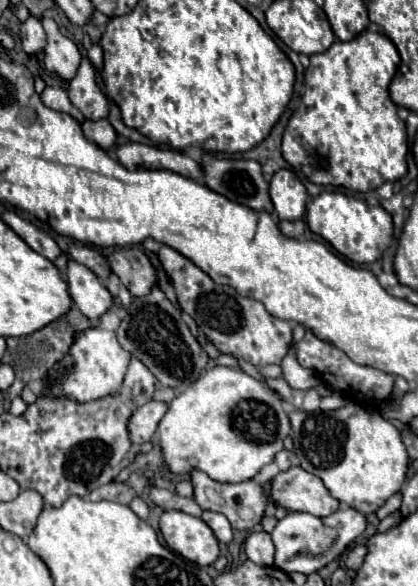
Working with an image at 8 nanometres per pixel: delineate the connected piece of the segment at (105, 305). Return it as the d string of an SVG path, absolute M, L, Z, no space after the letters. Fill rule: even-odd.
M69 261L67 283L73 303L81 309L85 317L101 319L113 307L113 295L85 265L77 261Z

